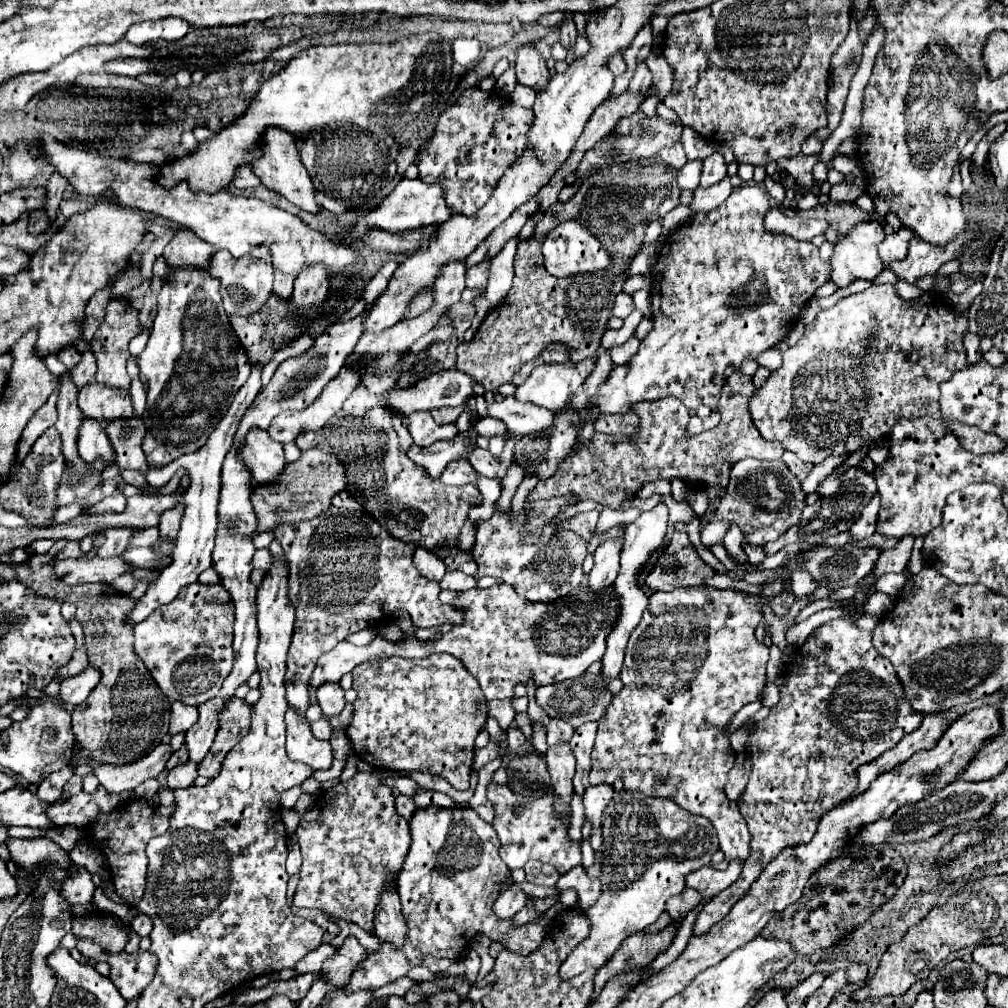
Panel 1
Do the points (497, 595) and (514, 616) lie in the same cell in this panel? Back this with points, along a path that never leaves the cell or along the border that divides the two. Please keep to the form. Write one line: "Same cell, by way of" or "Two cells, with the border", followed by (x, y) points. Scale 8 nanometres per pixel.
Same cell, by way of (508, 606)

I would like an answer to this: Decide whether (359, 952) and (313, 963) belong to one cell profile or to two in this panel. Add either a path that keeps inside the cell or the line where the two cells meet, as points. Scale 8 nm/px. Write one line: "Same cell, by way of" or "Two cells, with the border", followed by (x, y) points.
Two cells, with the border (316, 976), (318, 975), (318, 972), (322, 969), (323, 963), (328, 958), (331, 958), (337, 952), (337, 950)

